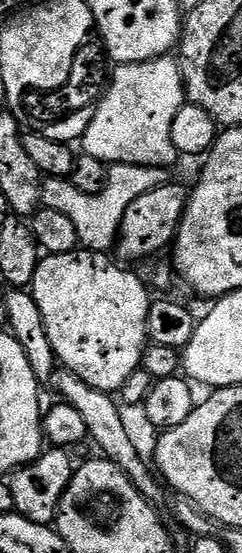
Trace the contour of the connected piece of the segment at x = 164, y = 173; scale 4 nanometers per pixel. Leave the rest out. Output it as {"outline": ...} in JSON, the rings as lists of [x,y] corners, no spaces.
{"outline":[[[113,165],[109,168],[106,187],[98,191],[98,195],[86,195],[72,185],[71,180],[63,177],[44,177],[42,191],[43,208],[58,211],[58,215],[67,215],[78,230],[80,245],[91,253],[108,253],[116,244],[116,236],[120,230],[122,217],[130,208],[134,199],[146,195],[146,191],[154,191],[158,187],[169,184],[169,170],[159,165],[142,167],[141,165]]]}

